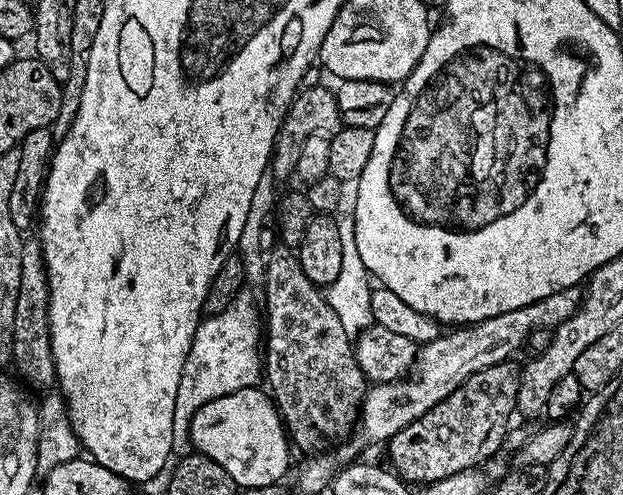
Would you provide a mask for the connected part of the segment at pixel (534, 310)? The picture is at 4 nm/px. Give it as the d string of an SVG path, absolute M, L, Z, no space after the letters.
M579 287L563 288L530 306L486 318L477 324L453 327L430 343L419 345L416 360L407 376L385 384L372 384L365 392L364 402L358 409L358 427L351 439L339 445L341 458L344 462L351 461L359 448L367 444L383 445L391 440L398 430L410 426L410 422L422 418L422 414L429 412L435 404L454 394L454 390L458 390L466 378L478 374L478 370L505 363L511 357L508 356L511 352L525 347L531 332L539 328L555 330L566 318L574 315L581 299Z

